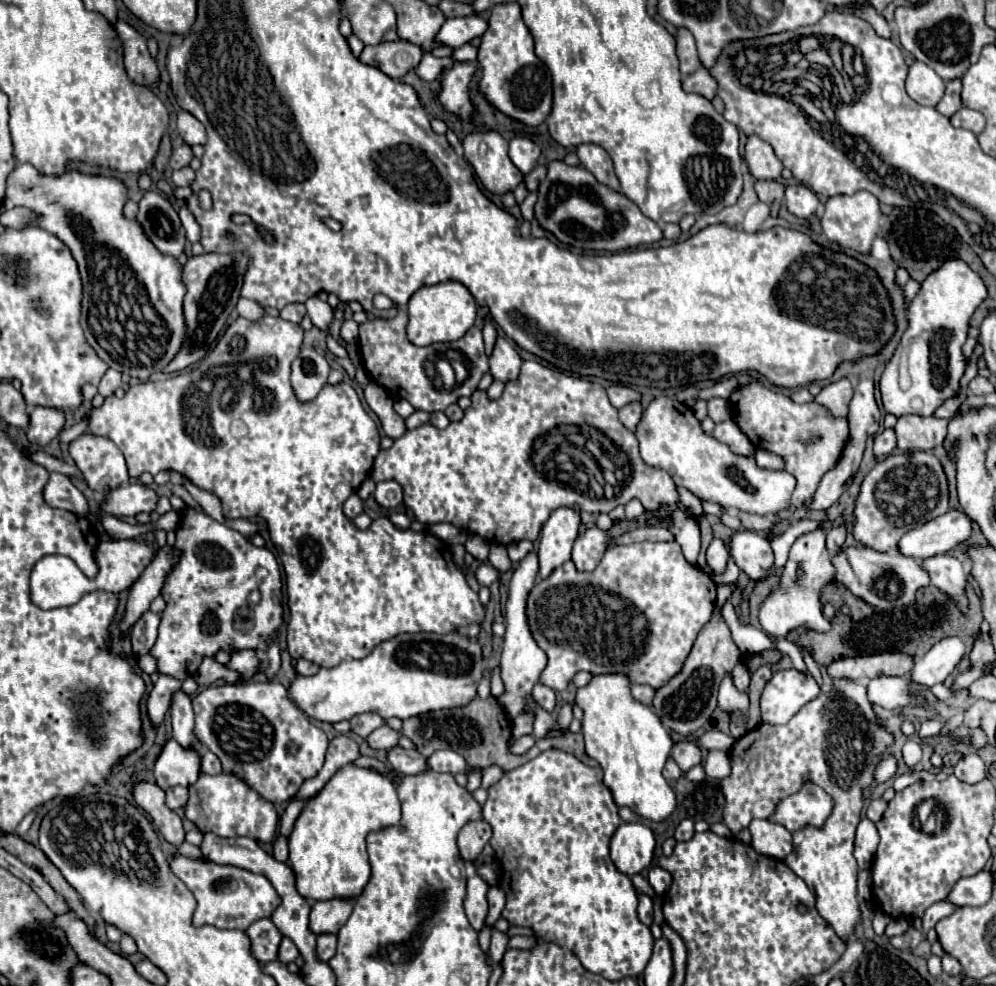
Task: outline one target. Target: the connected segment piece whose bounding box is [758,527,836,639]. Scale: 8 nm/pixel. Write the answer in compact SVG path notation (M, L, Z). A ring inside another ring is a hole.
M822 527L802 535L796 539L796 543L790 549L790 557L782 569L780 575L780 583L776 587L776 591L772 591L764 603L760 605L758 611L758 619L762 629L772 635L772 637L786 637L790 631L804 627L804 629L812 629L818 633L826 633L832 629L834 621L826 619L822 613L822 589L834 581L834 567L830 561L830 553L826 549L826 533ZM798 571L802 571L802 575L798 575Z

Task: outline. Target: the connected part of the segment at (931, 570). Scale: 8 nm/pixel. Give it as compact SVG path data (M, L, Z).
M936 555L920 561L920 565L928 571L932 585L938 587L962 613L968 613L968 597L966 597L966 571L962 563L952 555Z

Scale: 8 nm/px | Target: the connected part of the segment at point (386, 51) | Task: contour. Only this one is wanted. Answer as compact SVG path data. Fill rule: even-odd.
M398 41L398 43L380 43L374 47L364 47L364 51L360 53L360 61L380 69L392 79L400 79L408 71L418 67L422 55L424 55L422 47L416 47L414 43L408 41Z

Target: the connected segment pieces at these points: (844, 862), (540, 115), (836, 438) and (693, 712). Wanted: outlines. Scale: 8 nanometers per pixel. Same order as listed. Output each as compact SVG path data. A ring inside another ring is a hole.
M846 679L834 681L834 687L828 687L828 689L822 691L814 701L810 701L808 705L804 705L786 725L768 725L768 723L762 723L758 729L754 729L754 731L750 731L750 733L746 733L744 737L740 737L740 739L734 743L734 747L732 747L732 777L722 779L722 793L724 793L724 797L726 797L724 823L726 823L728 829L734 833L734 837L736 837L742 829L746 829L746 827L750 825L750 819L768 819L768 817L774 813L774 807L776 807L776 803L778 803L780 799L784 799L784 797L796 793L796 791L804 785L804 775L806 775L806 773L810 773L812 783L820 785L828 795L834 797L834 803L836 803L836 805L834 805L834 811L832 811L832 815L828 817L828 821L824 823L822 829L806 827L806 829L794 833L794 857L796 857L796 861L794 861L794 863L786 861L786 863L788 863L790 869L792 869L798 877L802 877L802 879L806 881L806 885L814 891L814 895L816 895L816 909L818 909L820 917L826 919L826 921L832 925L832 929L836 931L836 935L838 935L842 941L848 941L850 937L854 937L856 927L858 927L858 923L860 923L860 919L862 919L860 905L858 905L858 891L856 891L858 865L856 865L856 859L854 859L854 855L852 855L852 851L854 851L854 833L856 833L856 825L860 823L860 811L862 811L862 803L864 803L864 801L862 801L862 789L872 781L872 773L874 773L874 769L876 769L876 765L878 765L880 755L882 755L882 753L890 747L890 743L894 741L890 733L886 733L884 729L880 729L880 727L874 725L874 719L876 719L876 715L874 715L874 711L872 711L872 703L870 703L868 697L866 697L866 685L854 683L854 681L846 681Z
M518 3L496 5L492 9L476 61L482 71L478 91L490 105L526 127L538 127L548 117L552 109L552 77L548 67L534 55L534 41L522 21Z
M760 383L738 387L730 395L728 405L732 419L748 435L750 443L756 449L766 449L784 457L784 469L792 473L798 481L792 495L792 507L802 507L814 495L824 473L828 473L840 459L850 435L848 421L842 417L834 417L826 407L814 401L798 405L790 397L774 393Z
M716 611L712 615L712 621L700 631L680 673L676 673L668 683L664 683L664 687L656 689L652 707L656 715L660 717L660 721L664 723L666 731L674 731L674 733L688 737L696 729L700 729L710 719L712 711L716 709L716 695L718 695L718 685L722 677L734 669L740 657L742 653L732 641L726 621Z

